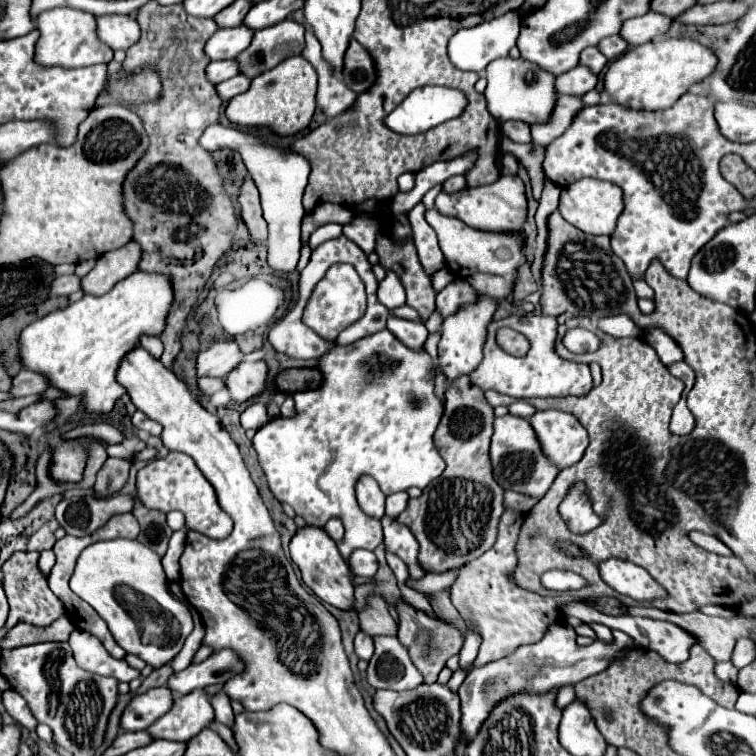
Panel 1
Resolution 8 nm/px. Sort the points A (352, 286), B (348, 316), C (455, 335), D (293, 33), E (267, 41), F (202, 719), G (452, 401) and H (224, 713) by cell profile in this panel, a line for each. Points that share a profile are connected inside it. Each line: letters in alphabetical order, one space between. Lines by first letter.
A B
C
D E
F
G
H

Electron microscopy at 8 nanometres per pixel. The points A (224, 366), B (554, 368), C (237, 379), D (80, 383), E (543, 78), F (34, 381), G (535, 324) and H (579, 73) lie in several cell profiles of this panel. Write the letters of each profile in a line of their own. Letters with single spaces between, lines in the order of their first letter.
A
B G
C
D
E
F
H

